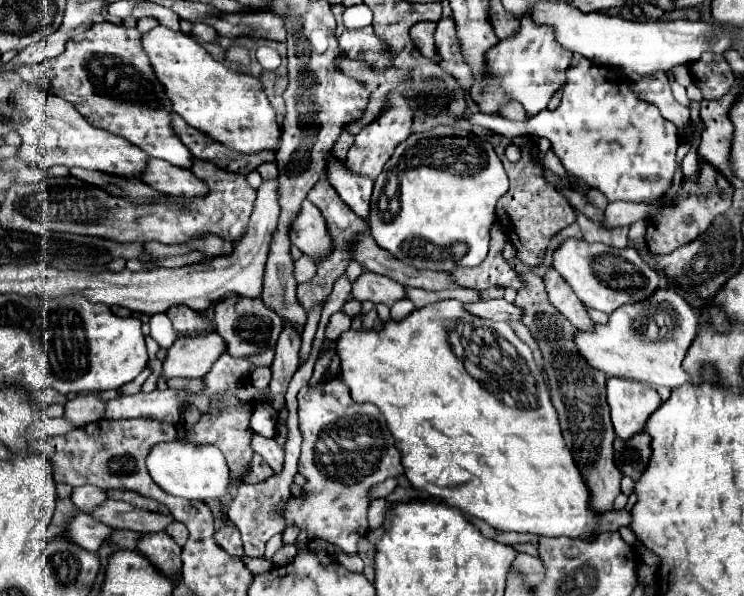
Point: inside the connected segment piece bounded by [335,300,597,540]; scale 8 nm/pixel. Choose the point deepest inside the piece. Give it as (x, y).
(470, 414)

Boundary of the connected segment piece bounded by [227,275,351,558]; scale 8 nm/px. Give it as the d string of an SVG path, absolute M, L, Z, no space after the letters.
M344 275L338 278L334 283L332 293L323 306L323 312L313 340L309 359L307 363L301 367L299 366L288 385L285 400L289 410L287 418L289 438L287 438L287 442L285 442L285 454L287 454L287 460L285 460L285 468L283 468L283 472L281 472L281 474L273 474L269 480L265 480L265 482L261 482L261 484L255 484L255 486L253 486L253 484L251 484L251 486L249 486L249 484L241 484L237 496L235 496L235 498L231 500L231 504L229 504L227 516L229 516L229 520L239 528L239 532L241 532L241 540L243 540L243 550L245 550L245 556L249 556L249 558L259 558L259 556L263 556L263 552L265 552L265 542L267 542L273 534L285 530L285 524L283 524L283 520L277 516L277 512L281 510L283 502L291 496L289 486L291 486L291 482L293 482L293 476L297 474L297 460L299 460L299 452L301 452L301 432L299 432L297 416L297 394L302 387L308 385L312 376L319 349L325 339L324 331L330 316L342 309L342 306L350 293L351 284L349 283L347 276Z

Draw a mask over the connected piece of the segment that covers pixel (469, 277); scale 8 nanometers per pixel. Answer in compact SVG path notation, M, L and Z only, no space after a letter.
M491 228L491 240L489 240L489 254L487 258L475 266L475 268L457 268L451 272L453 280L459 286L485 290L491 286L503 286L503 288L521 288L521 276L509 266L509 262L501 256L503 244L507 242L507 236L499 228Z

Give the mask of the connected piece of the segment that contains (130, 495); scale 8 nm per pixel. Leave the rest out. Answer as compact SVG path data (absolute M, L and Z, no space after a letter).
M107 490L107 496L109 496L111 500L129 502L129 504L133 504L133 506L137 506L137 508L145 508L145 510L169 514L169 510L167 510L163 504L159 504L159 502L155 502L155 500L151 500L151 498L145 498L145 496L137 494L137 492L129 492L129 490Z

